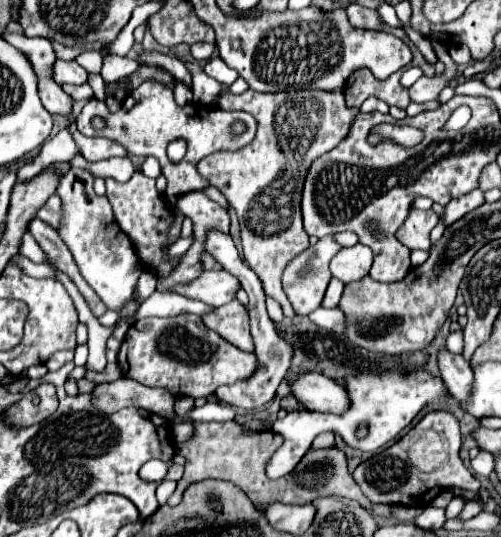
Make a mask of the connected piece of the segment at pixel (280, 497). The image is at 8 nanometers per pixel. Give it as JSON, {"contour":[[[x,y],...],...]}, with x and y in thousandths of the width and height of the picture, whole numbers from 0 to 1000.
{"contour":[[[469,784],[453,788],[385,788],[389,803],[385,814],[369,825],[353,825],[349,836],[361,844],[369,858],[369,881],[353,899],[349,918],[333,929],[337,940],[353,940],[357,926],[365,922],[365,911],[389,896],[405,892],[449,892],[485,911],[485,918],[501,929],[501,937],[517,948],[529,937],[541,933],[561,933],[561,937],[581,937],[581,940],[609,940],[621,937],[629,926],[641,922],[673,922],[673,926],[693,926],[717,933],[729,948],[745,952],[752,963],[768,966],[792,966],[792,970],[820,970],[824,948],[804,944],[804,940],[741,940],[705,896],[705,888],[693,877],[693,855],[681,836],[641,836],[641,840],[617,840],[593,873],[553,896],[541,896],[529,888],[529,866],[541,855],[541,847],[561,832],[565,814],[557,814],[545,803],[521,803],[521,806],[485,806],[481,791]]]}

